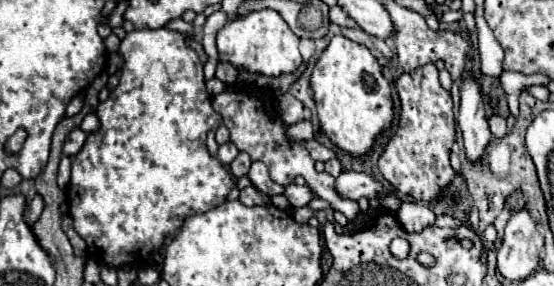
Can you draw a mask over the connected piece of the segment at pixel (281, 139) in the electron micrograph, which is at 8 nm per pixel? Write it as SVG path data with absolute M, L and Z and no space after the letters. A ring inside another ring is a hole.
M232 87L234 91L226 91L220 95L212 97L212 107L216 113L220 113L222 123L230 129L230 141L240 149L246 151L252 161L262 161L268 171L272 181L280 183L280 185L288 185L294 181L296 175L302 175L306 179L306 183L310 185L310 189L324 201L330 203L330 207L334 211L340 211L346 215L348 221L354 221L360 215L360 207L356 201L344 199L338 191L336 191L336 179L330 173L316 173L314 169L314 159L308 155L308 151L304 149L302 141L290 141L284 135L284 127L278 123L276 111L272 101L264 101L262 95L254 93L248 87ZM278 143L278 147L276 147Z

